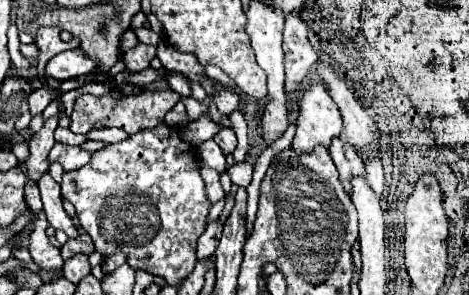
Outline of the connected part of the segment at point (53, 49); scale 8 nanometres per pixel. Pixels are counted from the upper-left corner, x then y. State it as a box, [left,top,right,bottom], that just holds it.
[36,27,76,87]

